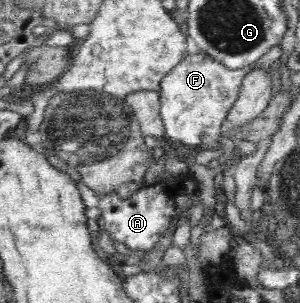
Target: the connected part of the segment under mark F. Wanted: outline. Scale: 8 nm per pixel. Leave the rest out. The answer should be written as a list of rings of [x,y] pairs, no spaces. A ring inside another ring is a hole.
[[[277,45],[258,58],[253,64],[245,68],[229,69],[219,62],[215,62],[209,55],[199,50],[188,50],[183,60],[163,80],[160,88],[160,115],[165,127],[165,134],[169,141],[179,140],[185,146],[209,146],[209,144],[221,144],[222,154],[218,157],[219,166],[223,175],[221,190],[228,198],[225,210],[227,221],[234,232],[234,237],[252,230],[251,224],[241,218],[241,212],[233,204],[235,198],[236,184],[233,169],[242,158],[234,141],[225,138],[221,134],[224,120],[230,108],[238,99],[242,81],[246,74],[257,70],[257,68],[268,68],[283,56],[283,46]]]

